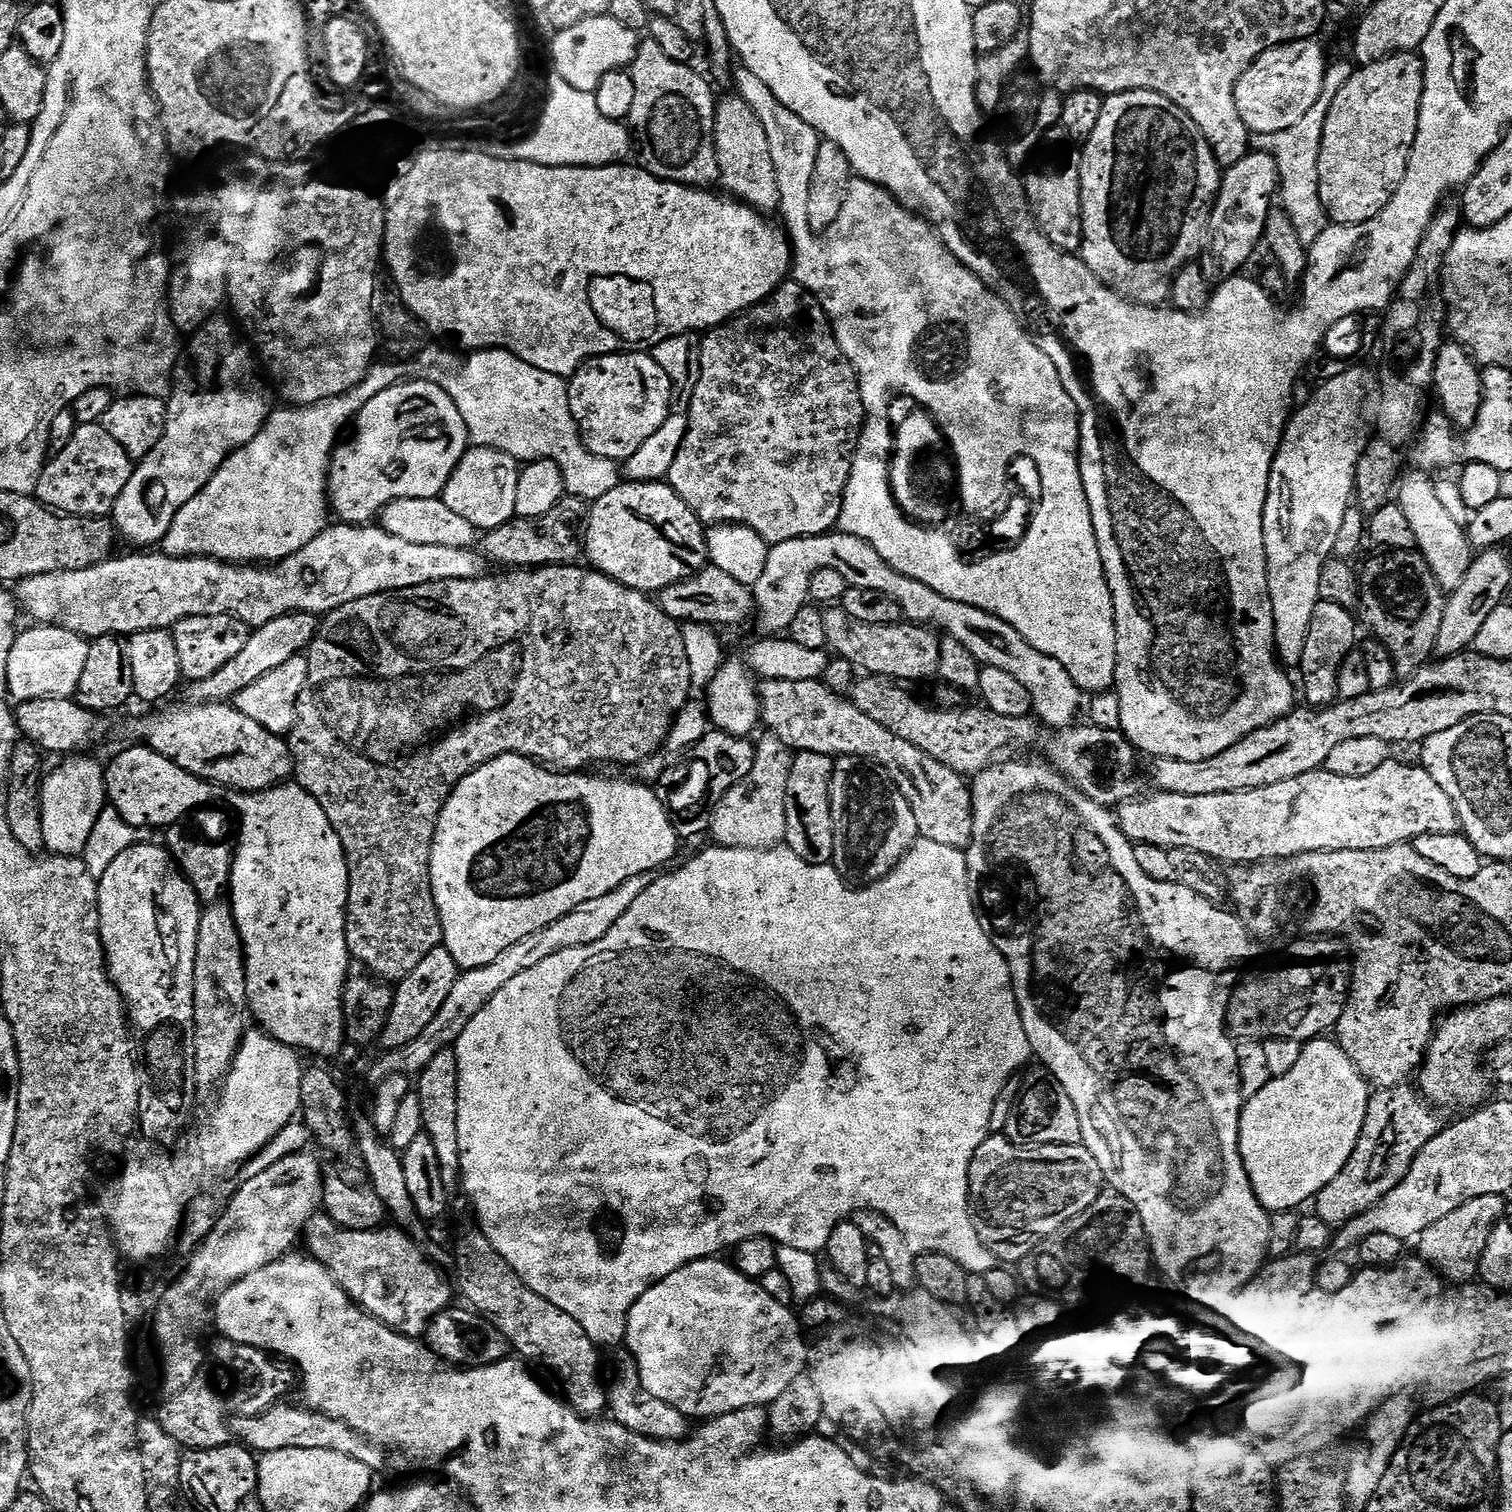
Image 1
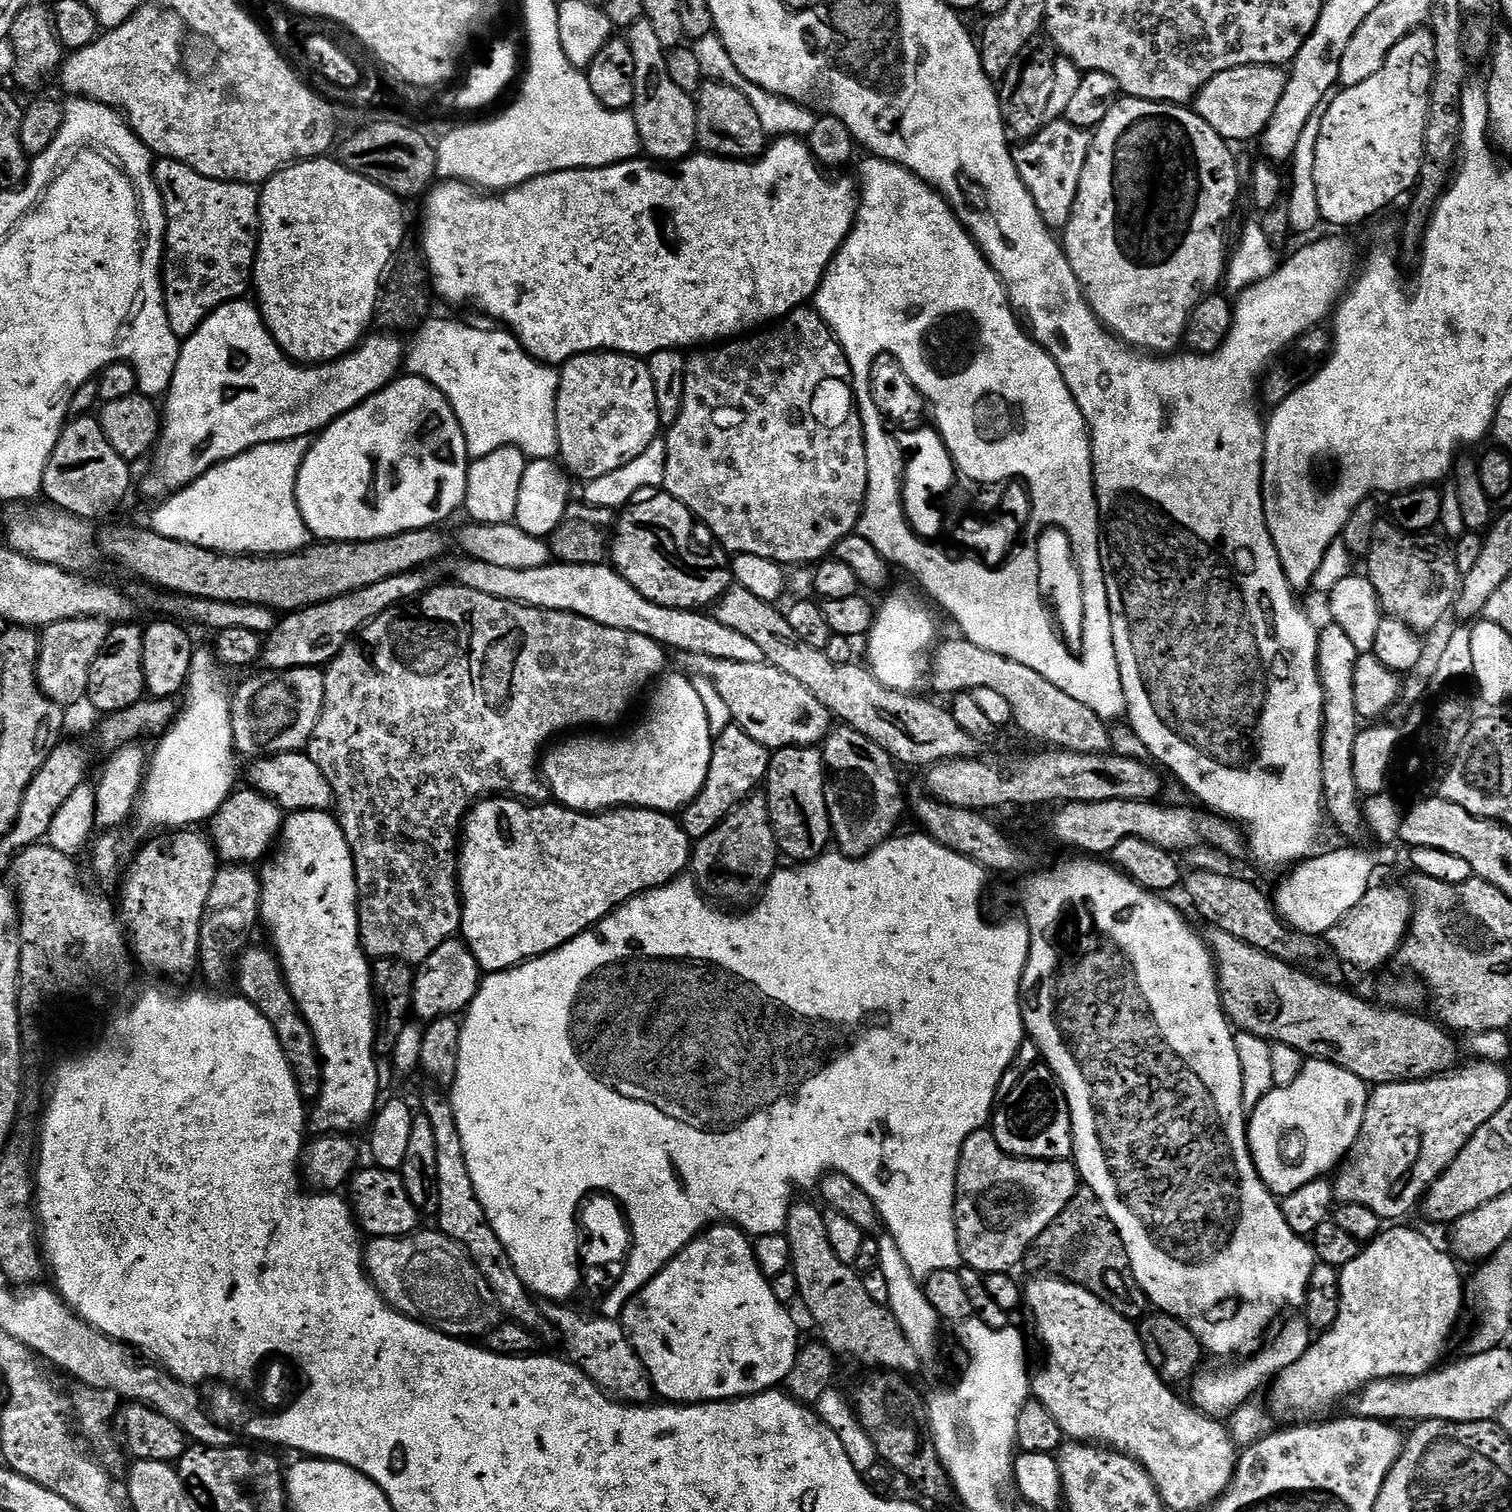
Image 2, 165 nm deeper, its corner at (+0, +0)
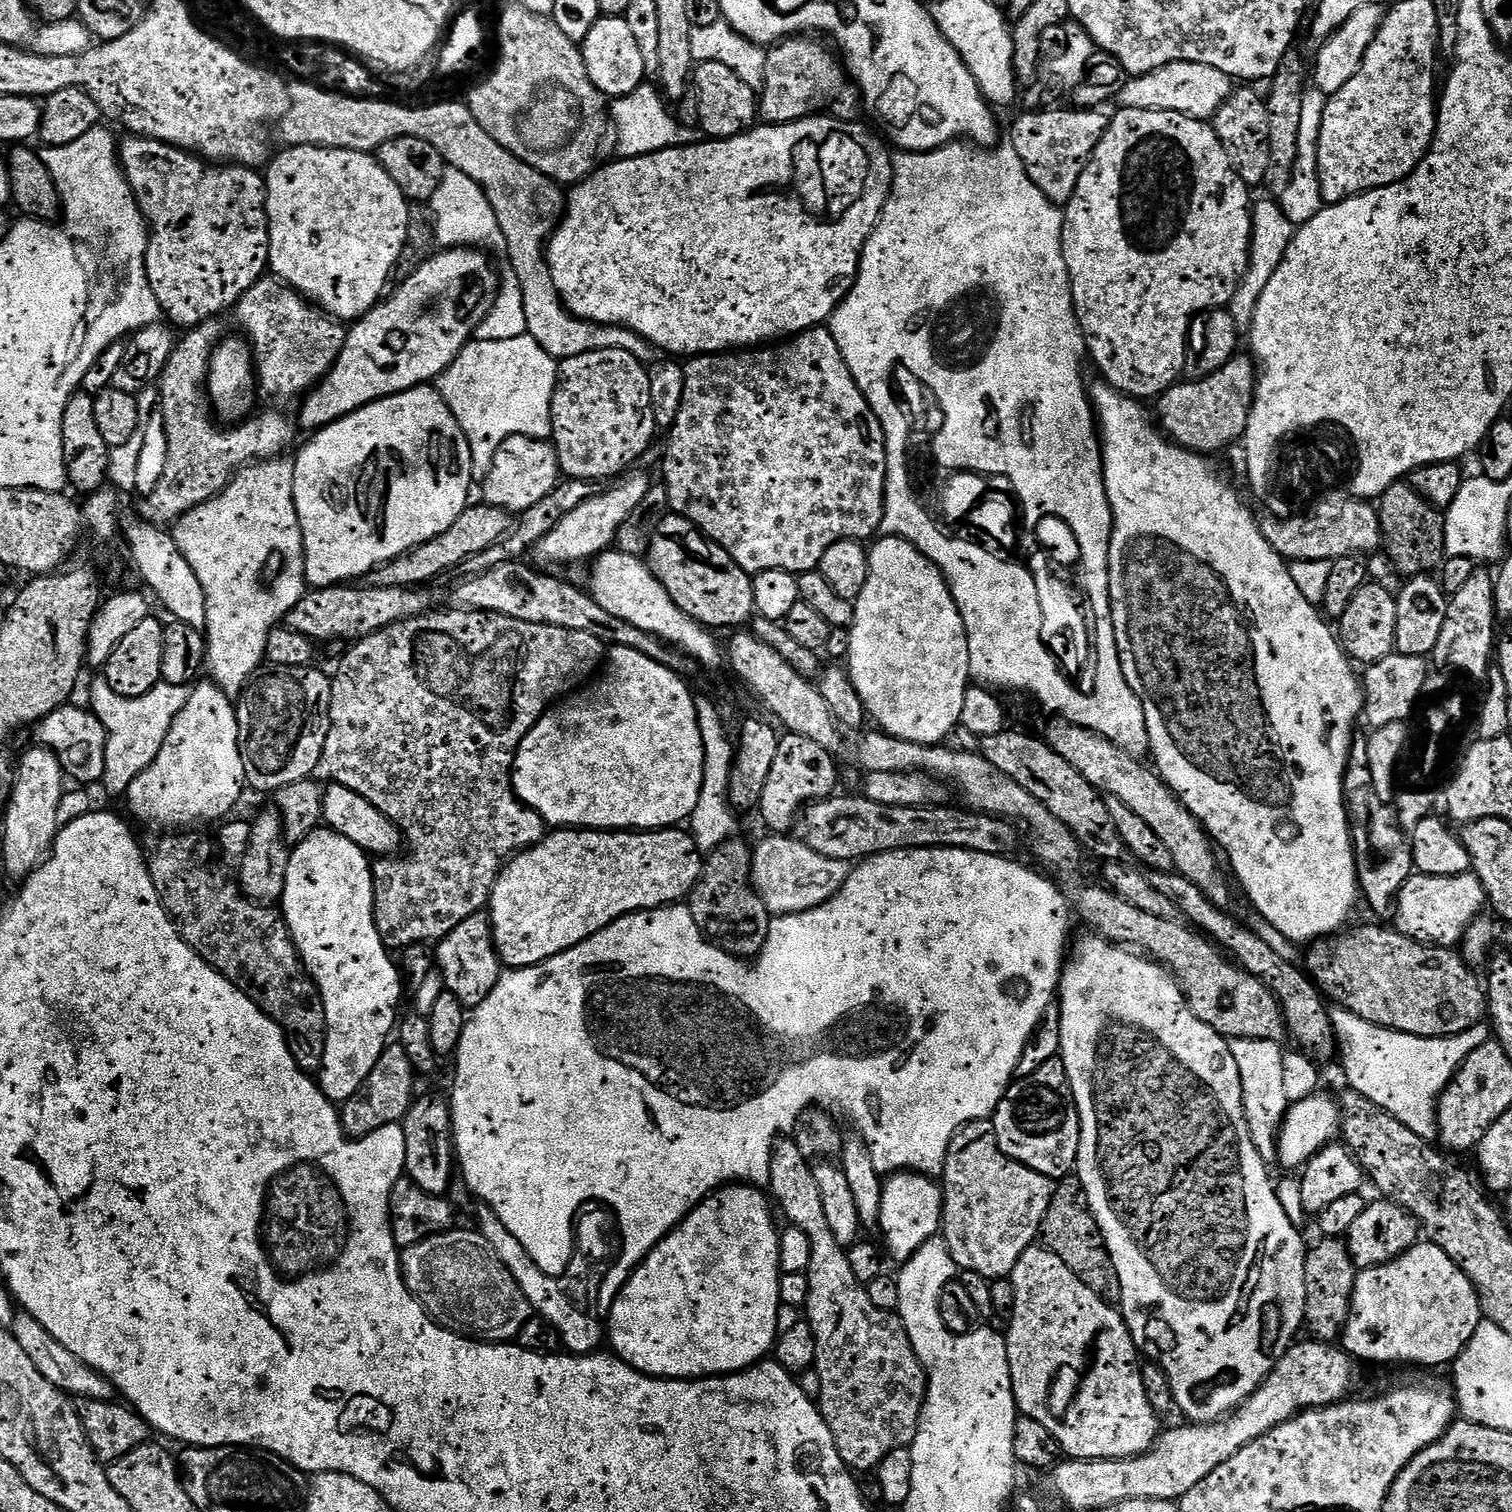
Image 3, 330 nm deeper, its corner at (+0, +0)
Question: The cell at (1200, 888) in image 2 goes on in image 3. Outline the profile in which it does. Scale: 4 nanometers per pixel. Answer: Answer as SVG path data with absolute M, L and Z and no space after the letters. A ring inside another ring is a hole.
M1392 926L1351 928L1306 948L1306 972L1333 1005L1366 1018L1374 1026L1426 1038L1462 1034L1485 1019L1485 985L1459 951L1420 944Z

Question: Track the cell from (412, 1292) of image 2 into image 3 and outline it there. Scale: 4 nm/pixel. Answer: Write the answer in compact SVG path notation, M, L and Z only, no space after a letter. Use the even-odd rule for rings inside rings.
M478 1230L471 1231L444 1232L441 1236L431 1236L403 1249L400 1253L400 1273L404 1275L404 1285L441 1328L486 1344L515 1341L522 1326L533 1319L532 1307L530 1302L526 1302L526 1294L522 1294L518 1282L514 1282L514 1274L510 1274L498 1254L494 1254L494 1246L490 1246L490 1242L486 1242Z

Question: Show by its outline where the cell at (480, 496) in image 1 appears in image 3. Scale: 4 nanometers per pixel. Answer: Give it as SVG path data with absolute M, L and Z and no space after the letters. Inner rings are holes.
M529 436L506 438L506 442L502 442L502 446L498 446L494 454L490 474L482 482L482 500L490 506L498 506L507 512L519 514L542 502L542 498L553 492L561 479L555 447L548 440L535 440Z

